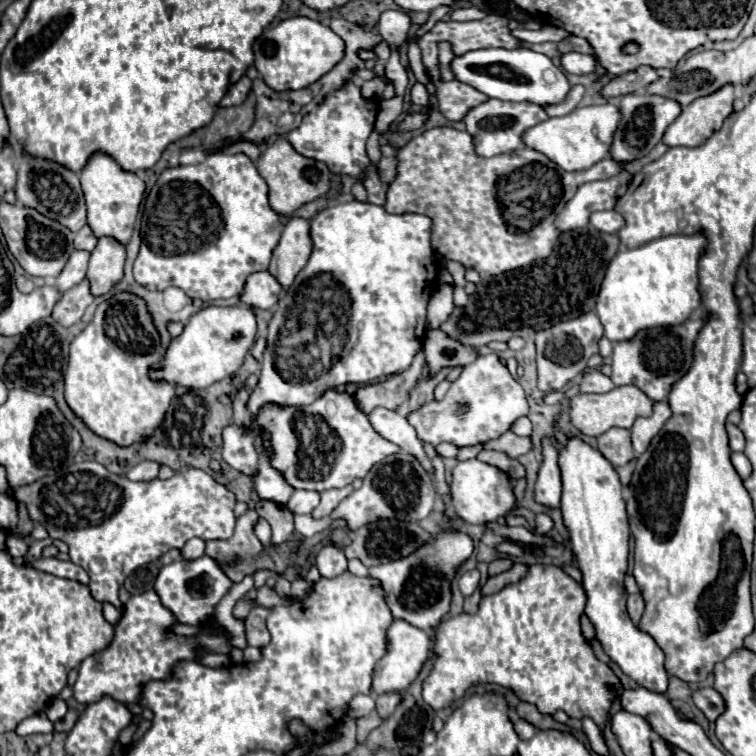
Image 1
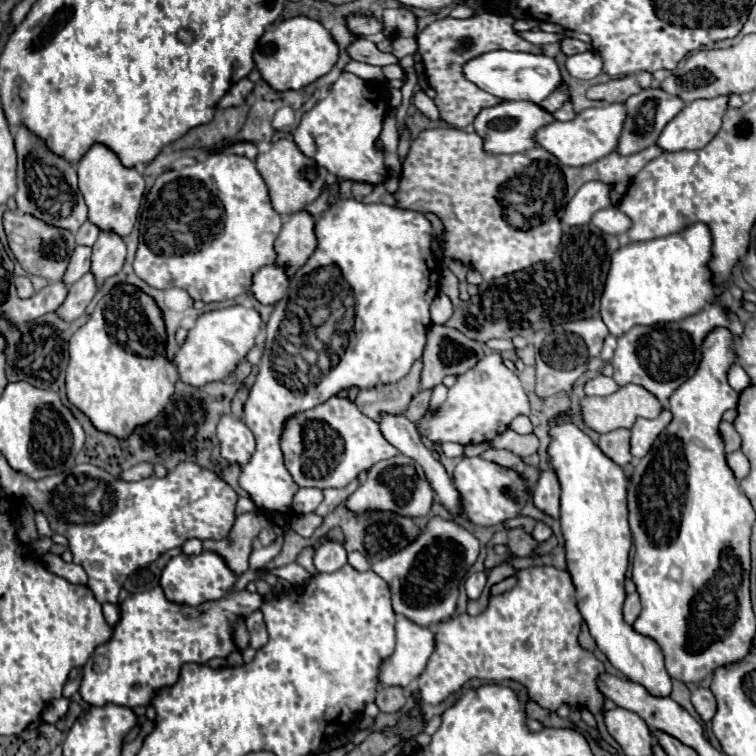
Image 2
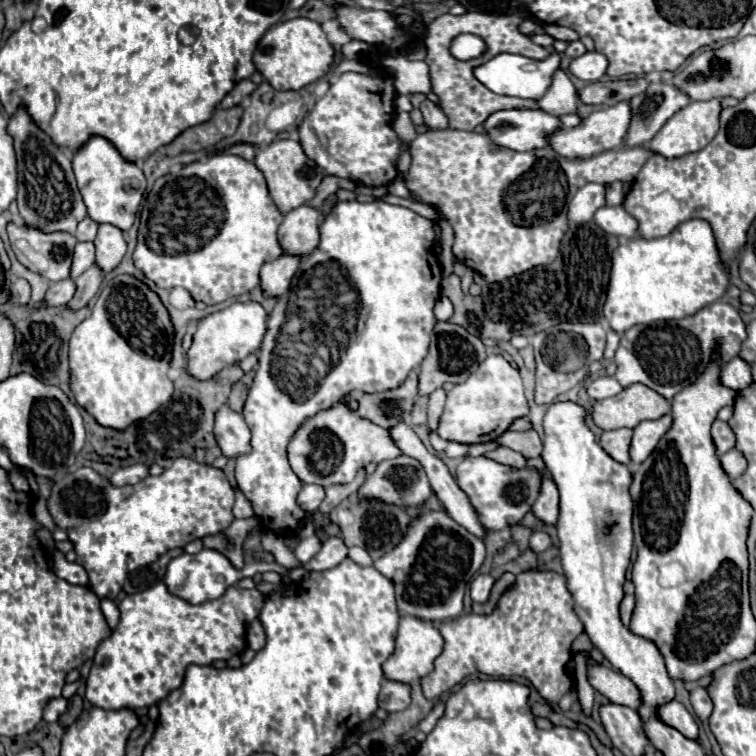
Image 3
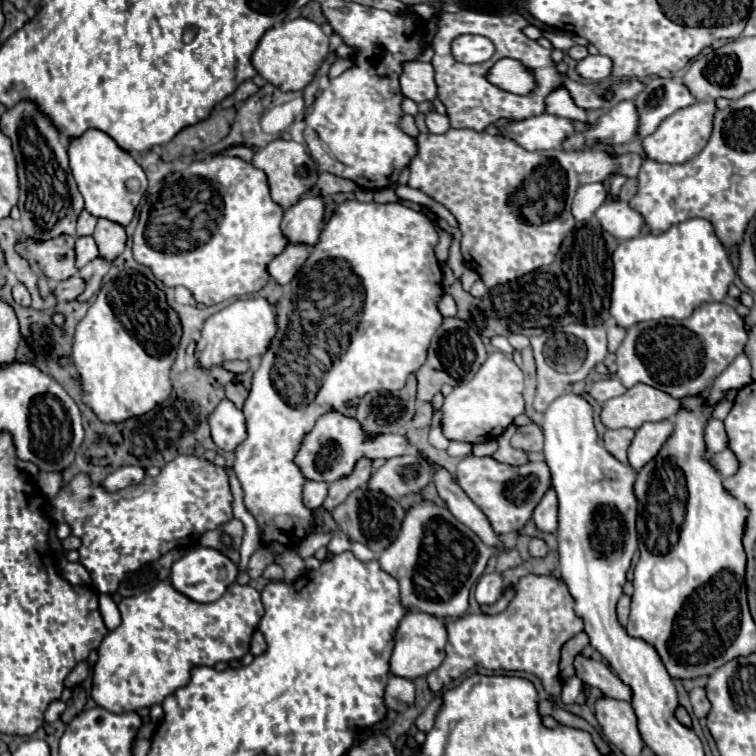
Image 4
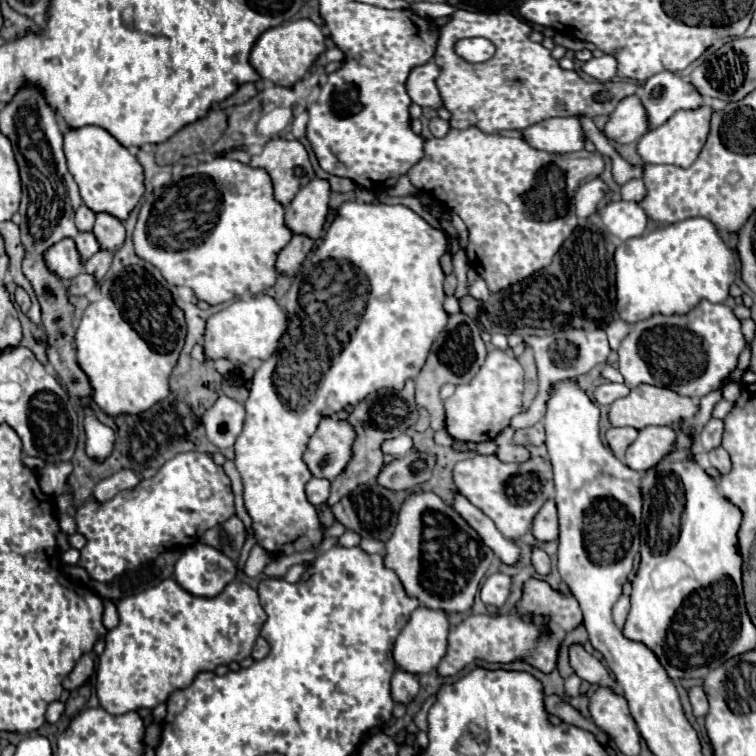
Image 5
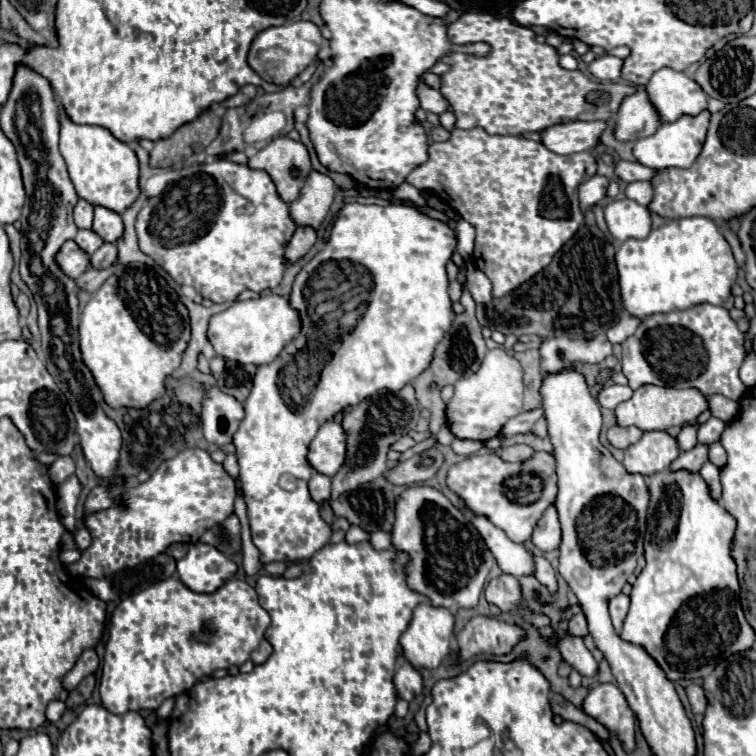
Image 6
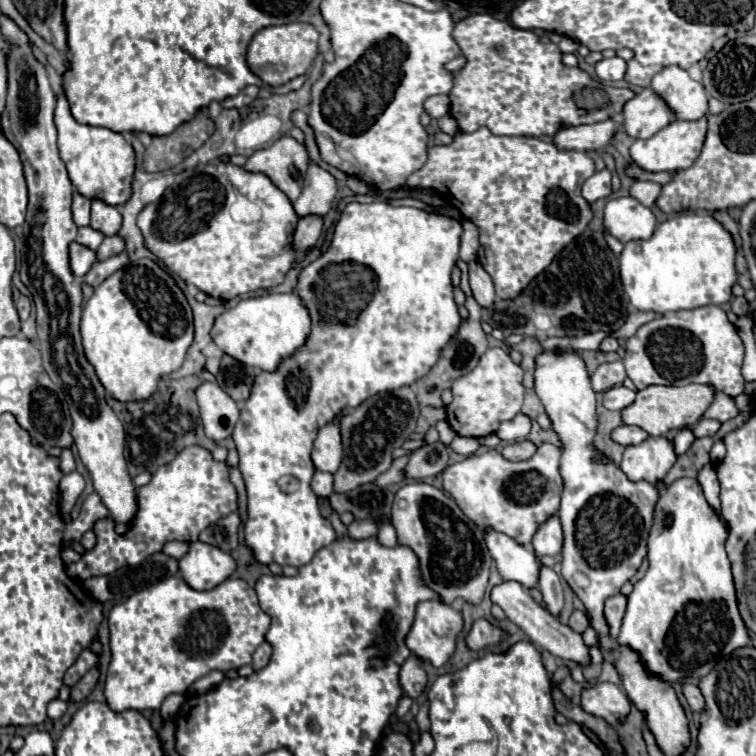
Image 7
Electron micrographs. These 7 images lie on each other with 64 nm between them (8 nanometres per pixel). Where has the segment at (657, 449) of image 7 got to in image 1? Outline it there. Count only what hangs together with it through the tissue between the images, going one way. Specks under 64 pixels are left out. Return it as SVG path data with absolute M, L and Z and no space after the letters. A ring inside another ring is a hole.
M666 402L654 404L654 414L650 418L638 418L632 426L632 446L636 454L642 454L650 440L660 432L660 428L666 424L666 420L672 416L670 406Z

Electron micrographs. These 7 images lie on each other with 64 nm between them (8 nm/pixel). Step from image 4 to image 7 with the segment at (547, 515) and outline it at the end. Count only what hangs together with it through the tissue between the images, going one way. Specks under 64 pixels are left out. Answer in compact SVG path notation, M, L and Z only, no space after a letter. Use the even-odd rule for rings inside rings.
M552 516L544 522L538 532L534 534L532 548L538 556L556 556L562 550L562 526L558 516Z

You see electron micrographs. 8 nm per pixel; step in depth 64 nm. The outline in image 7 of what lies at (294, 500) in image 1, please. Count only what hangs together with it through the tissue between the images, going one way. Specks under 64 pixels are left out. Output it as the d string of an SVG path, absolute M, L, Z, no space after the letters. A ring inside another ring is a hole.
M318 470L312 478L312 490L320 498L328 498L332 494L332 484L334 484L334 476L330 472L320 472Z

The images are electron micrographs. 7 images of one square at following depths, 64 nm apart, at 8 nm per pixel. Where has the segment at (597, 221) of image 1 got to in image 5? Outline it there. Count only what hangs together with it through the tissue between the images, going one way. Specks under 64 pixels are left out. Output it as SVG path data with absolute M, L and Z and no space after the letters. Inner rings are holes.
M608 202L600 218L608 232L620 240L642 236L648 228L648 216L644 216L644 210L636 202Z

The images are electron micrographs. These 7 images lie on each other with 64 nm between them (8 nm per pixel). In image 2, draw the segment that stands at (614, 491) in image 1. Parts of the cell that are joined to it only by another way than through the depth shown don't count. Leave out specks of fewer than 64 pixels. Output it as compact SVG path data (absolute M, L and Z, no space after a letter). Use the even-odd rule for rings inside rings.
M562 412L558 418L550 420L550 444L548 444L548 464L558 476L562 494L560 494L560 528L564 536L564 550L566 550L566 570L572 576L572 584L578 598L578 610L596 640L596 646L606 654L610 664L620 670L628 680L642 684L648 694L652 696L670 696L672 680L664 668L664 656L658 644L638 634L632 626L628 626L622 618L622 604L626 598L624 592L624 578L628 570L628 554L632 546L632 532L628 526L628 500L626 500L626 486L628 478L624 470L614 464L594 442L588 434L584 434L570 418L570 412Z

